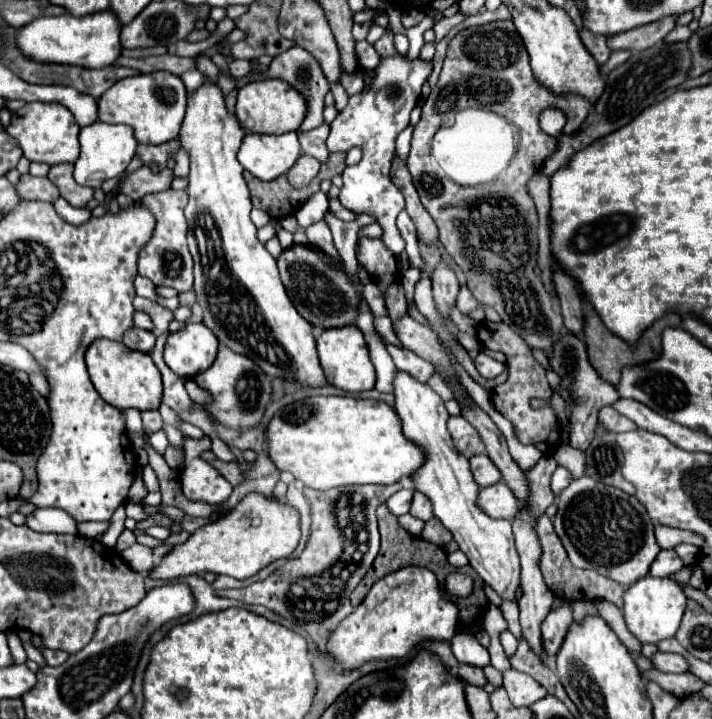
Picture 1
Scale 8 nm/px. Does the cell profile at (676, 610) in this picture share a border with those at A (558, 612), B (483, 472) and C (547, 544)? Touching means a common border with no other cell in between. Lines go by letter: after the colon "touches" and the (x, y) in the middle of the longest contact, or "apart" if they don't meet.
A: apart
B: apart
C: touches (622, 597)

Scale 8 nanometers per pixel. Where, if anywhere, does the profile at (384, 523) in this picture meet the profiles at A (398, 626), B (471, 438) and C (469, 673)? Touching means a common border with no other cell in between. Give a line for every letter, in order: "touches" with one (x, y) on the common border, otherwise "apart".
A: touches (396, 570)
B: apart
C: apart

